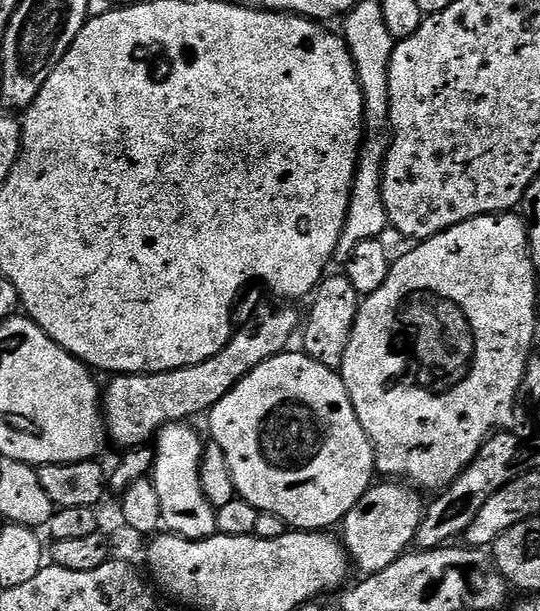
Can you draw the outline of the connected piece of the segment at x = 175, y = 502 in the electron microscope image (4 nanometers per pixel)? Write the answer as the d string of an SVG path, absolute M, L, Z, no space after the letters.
M174 422L172 426L164 426L159 431L153 442L154 465L149 477L161 500L163 526L172 534L199 542L216 534L217 520L215 510L209 500L205 500L205 492L201 492L199 465L205 442L204 439L199 439L198 432L191 426L194 425Z

